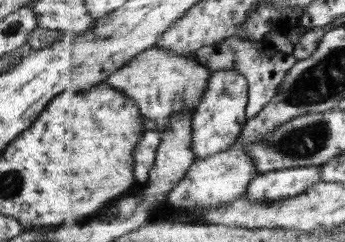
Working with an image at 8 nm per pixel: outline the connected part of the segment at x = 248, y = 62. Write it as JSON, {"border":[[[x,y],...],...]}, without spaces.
{"border":[[[237,34],[209,46],[201,47],[195,52],[196,60],[203,66],[209,67],[211,72],[219,70],[238,70],[247,77],[249,85],[249,101],[247,108],[248,119],[257,117],[265,105],[269,105],[279,92],[282,80],[286,77],[287,68],[297,64],[298,58],[277,50],[269,42],[253,42],[244,40]]]}

